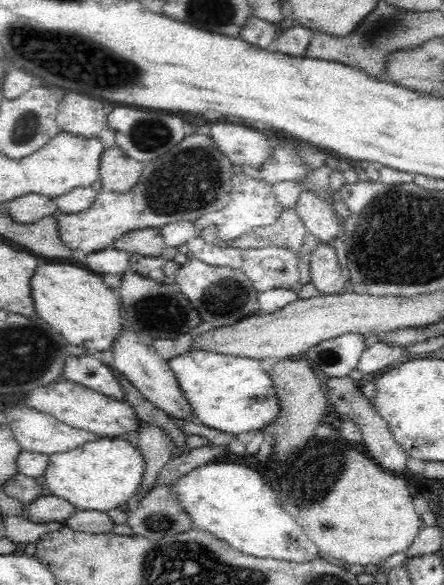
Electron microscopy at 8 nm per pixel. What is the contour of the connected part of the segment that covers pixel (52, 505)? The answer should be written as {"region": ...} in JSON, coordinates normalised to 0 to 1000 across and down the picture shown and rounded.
{"region":[[[110,844],[81,850],[77,855],[54,862],[50,880],[74,894],[142,892],[169,872],[173,870],[162,867],[146,853]]]}

